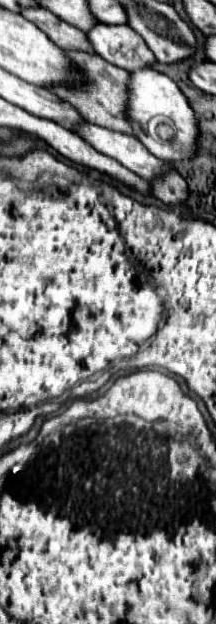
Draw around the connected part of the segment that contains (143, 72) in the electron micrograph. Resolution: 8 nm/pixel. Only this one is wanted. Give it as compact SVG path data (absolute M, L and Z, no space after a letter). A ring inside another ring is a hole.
M149 67L145 69L137 69L129 75L129 83L127 83L127 109L125 109L125 117L129 119L129 123L133 125L135 137L159 159L163 161L181 161L181 159L189 159L195 153L195 137L197 137L197 119L193 115L193 109L189 107L185 95L179 91L179 87L173 83L173 79L169 79L163 73L157 73ZM155 115L165 115L169 117L175 127L177 127L177 145L163 145L155 139L151 139L147 135L147 123L151 117Z

